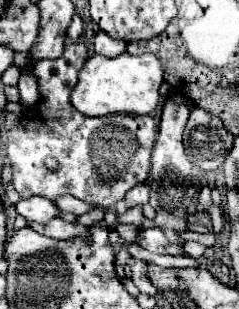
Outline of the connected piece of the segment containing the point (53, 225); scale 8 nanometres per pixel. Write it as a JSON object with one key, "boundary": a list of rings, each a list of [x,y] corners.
{"boundary":[[[52,218],[46,224],[30,224],[38,234],[44,234],[48,238],[56,238],[56,240],[66,240],[66,238],[74,238],[74,236],[84,236],[86,234],[86,226],[82,224],[70,224],[64,222],[62,218]]]}

